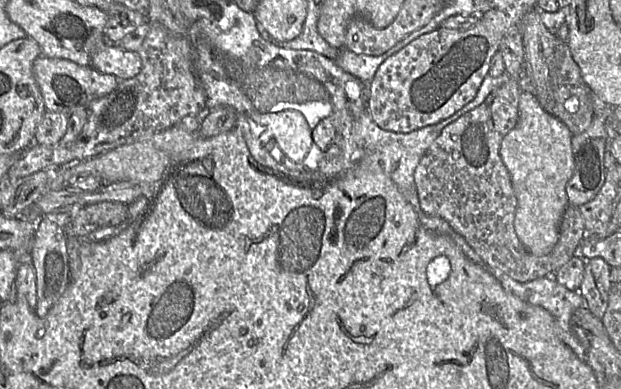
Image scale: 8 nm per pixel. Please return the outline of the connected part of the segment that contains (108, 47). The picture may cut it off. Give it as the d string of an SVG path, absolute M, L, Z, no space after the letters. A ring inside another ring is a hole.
M104 37L102 46L92 54L90 66L100 73L113 75L118 80L127 80L139 74L142 62L138 52L124 50Z

